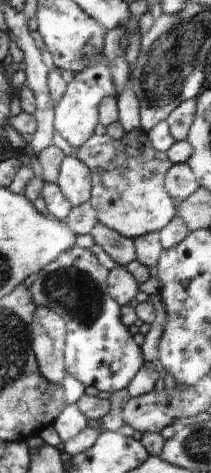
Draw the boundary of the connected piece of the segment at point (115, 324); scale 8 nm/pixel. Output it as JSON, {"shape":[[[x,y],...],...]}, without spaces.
{"shape":[[[76,244],[59,254],[59,259],[41,271],[32,286],[35,303],[50,307],[59,312],[66,322],[65,365],[66,373],[77,379],[85,387],[89,385],[103,391],[114,393],[129,386],[138,371],[145,365],[141,349],[135,345],[129,329],[119,319],[119,303],[109,293],[109,270],[87,248]]]}

